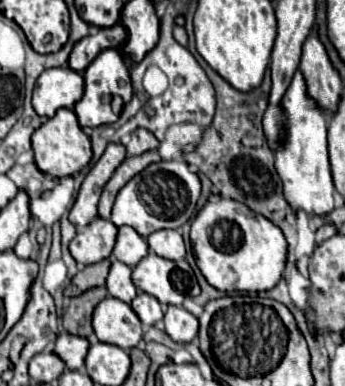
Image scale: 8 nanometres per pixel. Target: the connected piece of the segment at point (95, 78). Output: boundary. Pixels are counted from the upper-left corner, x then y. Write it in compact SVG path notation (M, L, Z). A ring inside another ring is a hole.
M103 50L95 62L91 62L91 66L87 66L87 70L83 72L85 78L85 94L83 98L75 104L73 112L79 118L81 128L97 128L103 124L113 124L117 122L117 114L111 110L111 98L113 95L119 95L124 103L131 100L133 96L133 87L131 80L129 80L129 72L123 64L123 56L119 54L119 50Z

